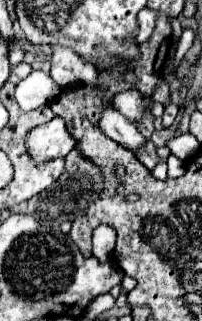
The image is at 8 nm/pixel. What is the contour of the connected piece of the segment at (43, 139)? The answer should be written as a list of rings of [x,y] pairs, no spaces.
[[[57,116],[27,134],[25,148],[35,162],[65,158],[75,148],[75,138],[65,130],[65,122]]]

